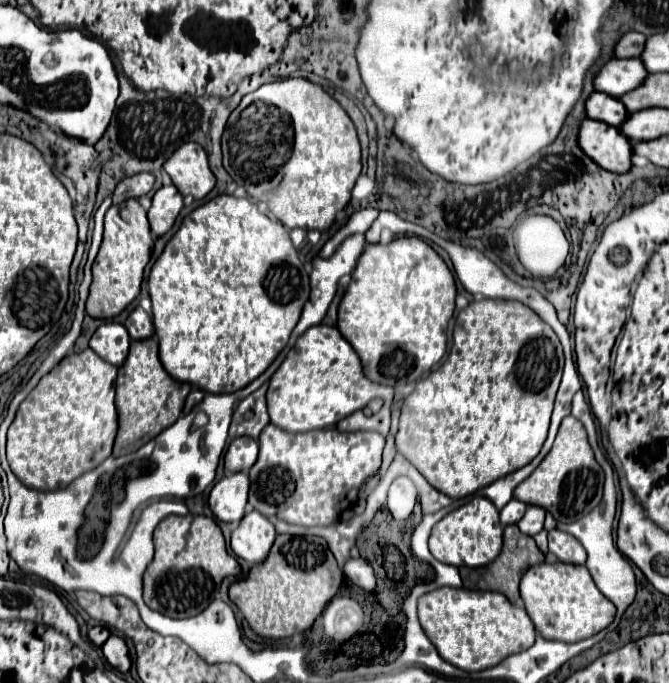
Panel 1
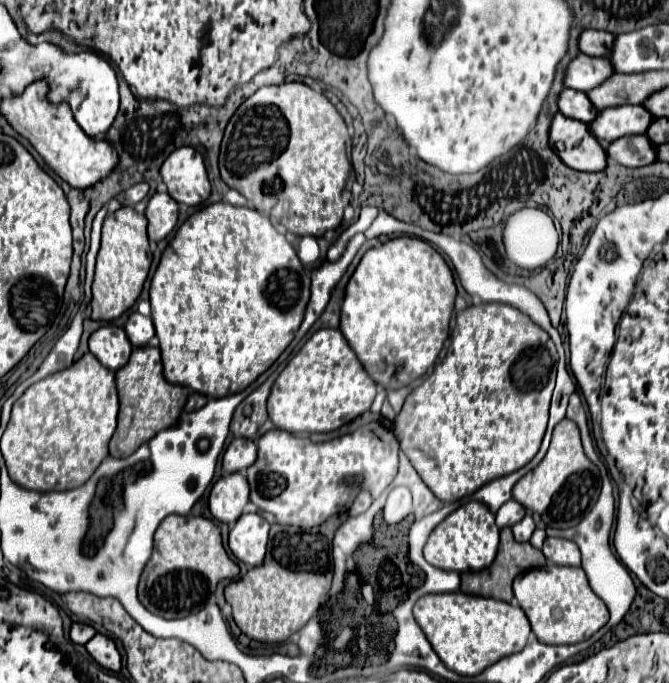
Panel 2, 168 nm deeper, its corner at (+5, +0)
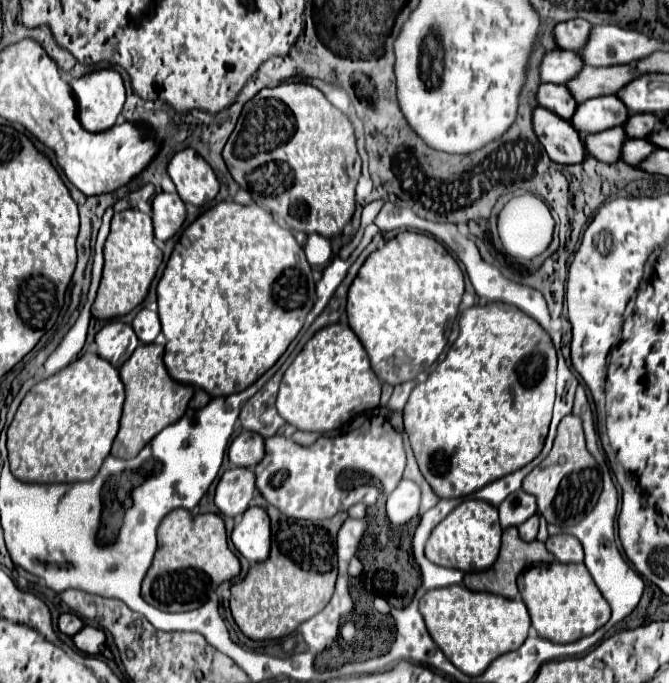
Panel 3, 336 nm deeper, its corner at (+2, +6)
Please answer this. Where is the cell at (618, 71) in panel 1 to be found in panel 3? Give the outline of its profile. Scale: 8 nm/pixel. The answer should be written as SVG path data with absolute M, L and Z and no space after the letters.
M551 49L541 59L539 75L543 83L557 83L557 85L561 83L563 85L581 67L583 67L583 61L579 61L579 55L575 51Z

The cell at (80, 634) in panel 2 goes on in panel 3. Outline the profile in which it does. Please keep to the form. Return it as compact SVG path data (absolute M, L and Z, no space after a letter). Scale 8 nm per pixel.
M61 613L59 619L57 619L57 627L59 627L61 633L71 637L83 627L83 621L77 615L73 615L73 613Z

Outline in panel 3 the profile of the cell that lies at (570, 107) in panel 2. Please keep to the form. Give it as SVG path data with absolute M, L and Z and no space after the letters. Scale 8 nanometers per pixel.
M541 83L535 99L541 107L553 111L561 119L571 119L571 113L575 111L575 105L577 105L571 93L567 93L563 85L553 85L553 83Z

